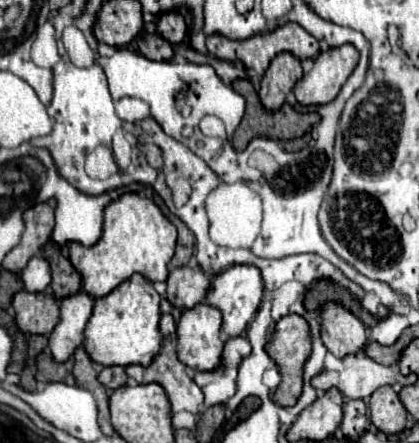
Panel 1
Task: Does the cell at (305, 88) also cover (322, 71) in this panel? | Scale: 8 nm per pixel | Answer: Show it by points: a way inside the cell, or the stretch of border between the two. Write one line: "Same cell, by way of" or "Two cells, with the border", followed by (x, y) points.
Same cell, by way of (317, 82)

